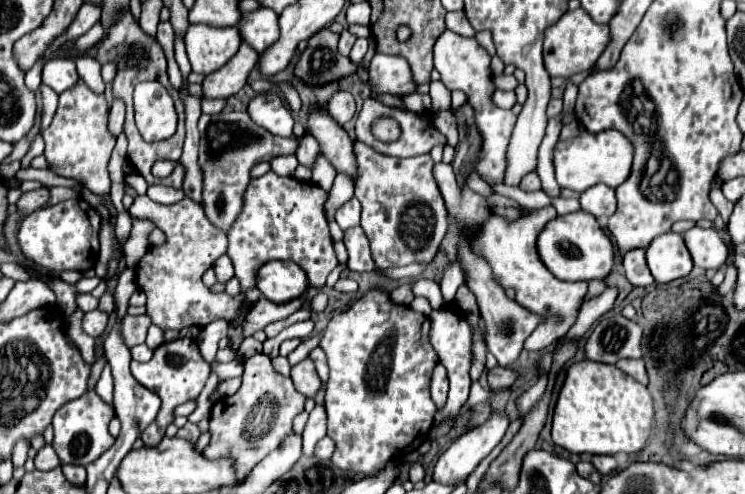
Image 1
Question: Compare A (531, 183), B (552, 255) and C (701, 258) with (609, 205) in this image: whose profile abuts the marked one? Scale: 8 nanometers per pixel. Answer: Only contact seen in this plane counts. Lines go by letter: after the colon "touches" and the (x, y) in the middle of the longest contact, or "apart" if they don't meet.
A: apart
B: touches (591, 214)
C: apart

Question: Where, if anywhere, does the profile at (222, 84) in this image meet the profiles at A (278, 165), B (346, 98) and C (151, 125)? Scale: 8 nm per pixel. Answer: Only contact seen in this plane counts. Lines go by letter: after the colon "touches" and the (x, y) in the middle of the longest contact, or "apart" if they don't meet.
A: apart
B: apart
C: apart

